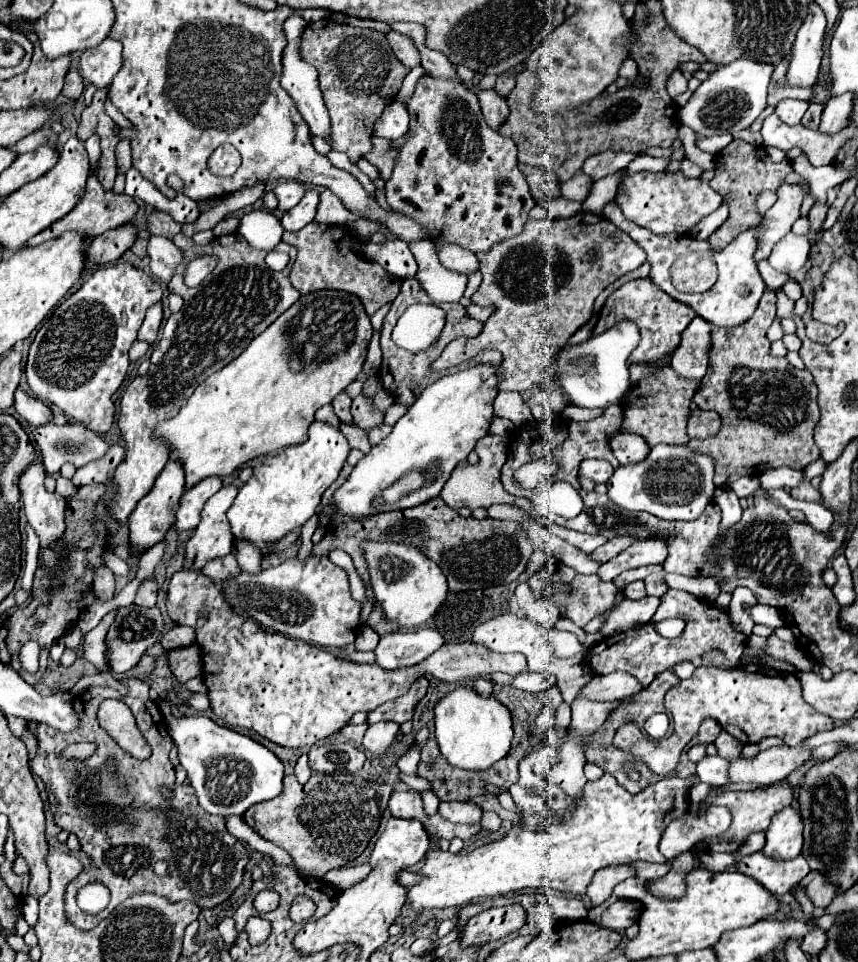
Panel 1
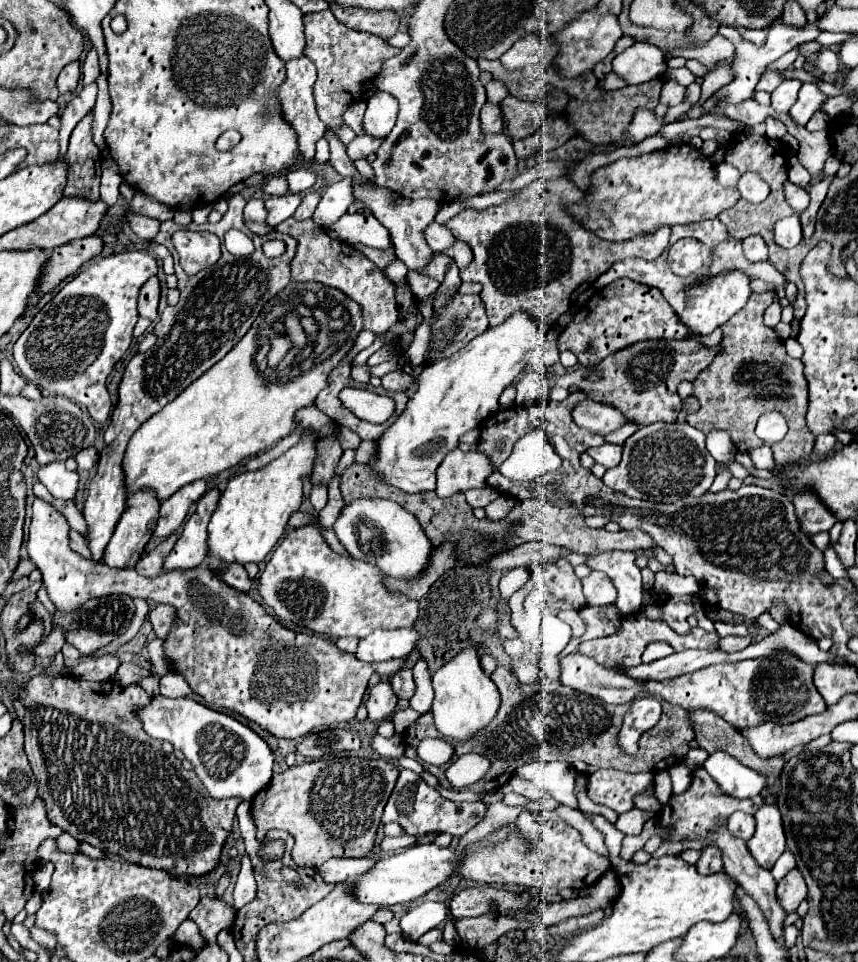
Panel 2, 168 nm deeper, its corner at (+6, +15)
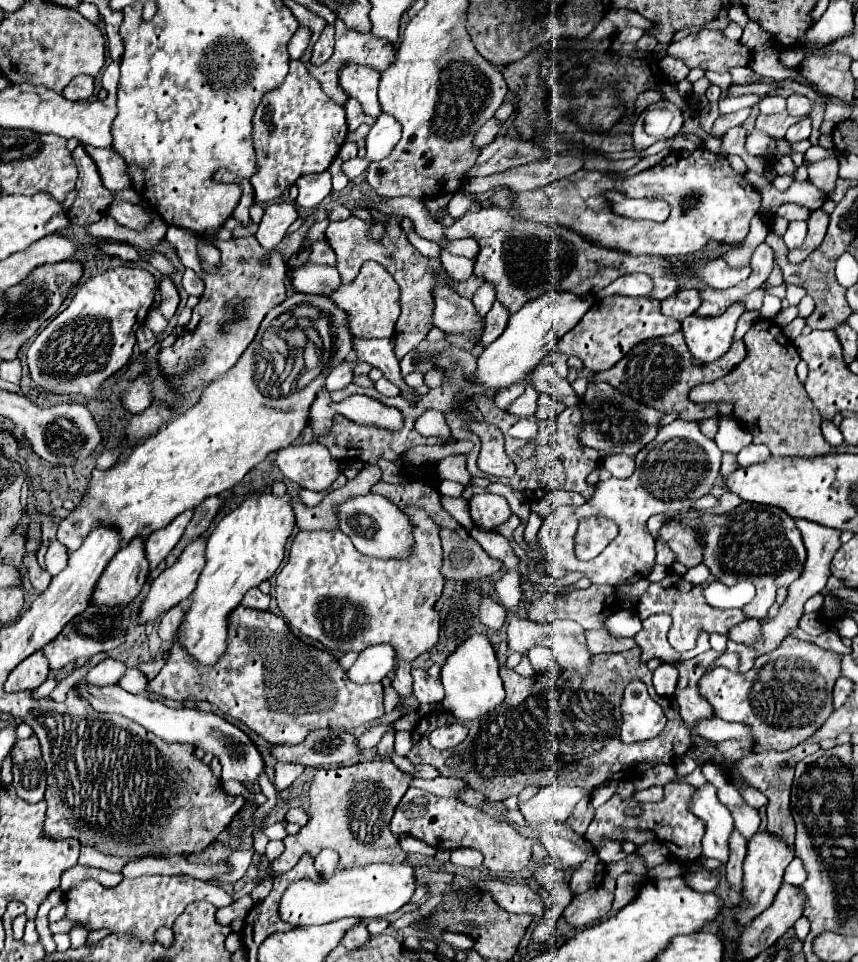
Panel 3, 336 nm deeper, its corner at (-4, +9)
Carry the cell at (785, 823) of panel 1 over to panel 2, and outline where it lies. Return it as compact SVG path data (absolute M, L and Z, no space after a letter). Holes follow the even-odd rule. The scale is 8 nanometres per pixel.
M765 804L759 808L755 814L755 834L747 840L747 848L765 870L771 870L777 858L785 852L783 822L775 806Z

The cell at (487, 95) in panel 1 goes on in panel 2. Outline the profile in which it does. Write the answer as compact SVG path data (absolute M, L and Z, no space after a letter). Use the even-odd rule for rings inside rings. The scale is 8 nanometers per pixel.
M485 104L481 110L481 130L485 134L497 134L503 132L503 118L501 108L497 104Z

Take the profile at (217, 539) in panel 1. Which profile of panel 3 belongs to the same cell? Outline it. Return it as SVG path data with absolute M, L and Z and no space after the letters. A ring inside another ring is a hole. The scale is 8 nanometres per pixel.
M199 536L195 538L193 542L187 544L187 548L183 550L183 554L179 556L179 560L171 566L171 568L165 568L151 584L151 590L147 594L147 598L143 600L143 606L141 606L141 622L153 622L159 614L167 612L169 608L177 606L179 602L187 600L191 596L191 592L195 590L197 586L197 580L199 580L199 574L203 572L203 564L205 564L205 546L207 546L207 540L205 536Z

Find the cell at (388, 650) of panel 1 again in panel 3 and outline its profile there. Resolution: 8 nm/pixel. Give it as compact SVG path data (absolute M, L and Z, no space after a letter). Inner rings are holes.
M375 644L365 648L357 662L349 668L349 678L359 684L379 682L397 666L397 652L391 644Z

